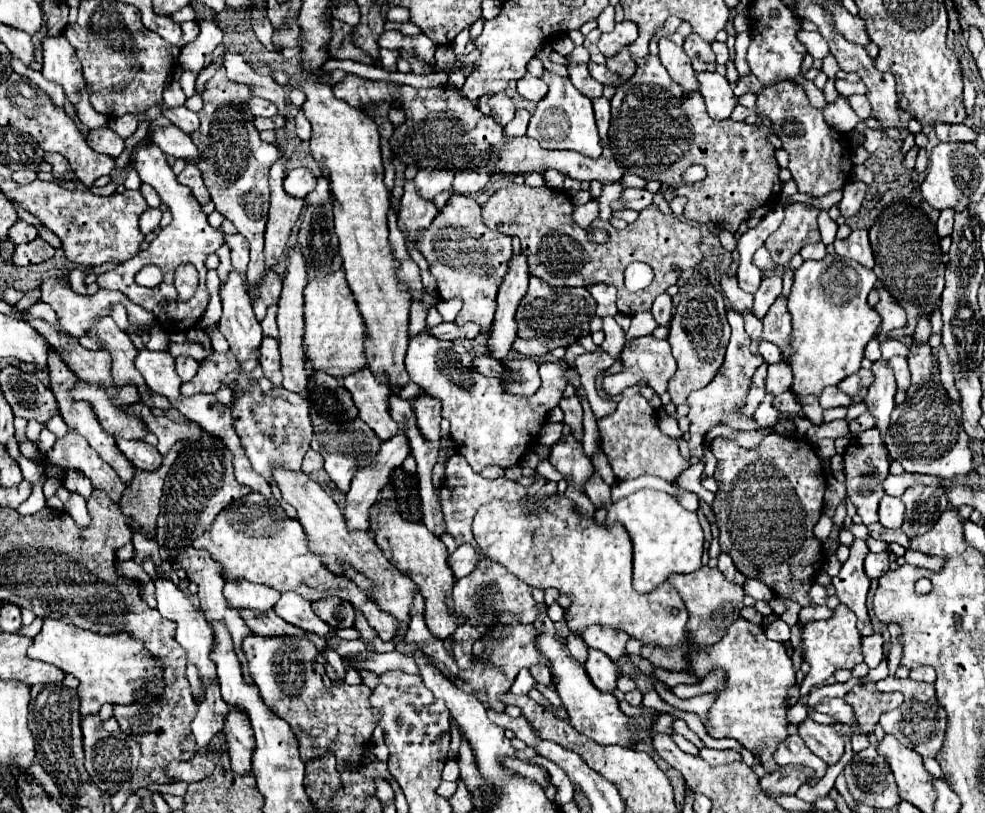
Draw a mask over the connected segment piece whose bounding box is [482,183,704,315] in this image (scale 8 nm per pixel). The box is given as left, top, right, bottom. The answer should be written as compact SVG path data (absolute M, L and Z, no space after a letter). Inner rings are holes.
M510 183L498 189L482 205L482 221L500 233L518 237L522 253L526 255L530 275L544 279L552 287L588 287L592 283L612 283L618 289L618 311L624 315L650 311L652 301L664 293L670 285L676 285L684 269L696 267L702 263L704 255L700 253L700 229L688 221L680 221L674 215L638 219L626 229L614 229L610 221L596 219L592 229L606 229L610 241L606 245L590 243L586 229L582 229L572 219L572 199L560 189L528 187ZM666 243L672 243L672 251L666 251ZM634 263L648 263L654 271L654 281L650 287L638 293L630 293L624 287L624 269Z

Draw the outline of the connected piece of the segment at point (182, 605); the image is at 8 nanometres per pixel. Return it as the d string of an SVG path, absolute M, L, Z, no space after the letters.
M144 557L142 561L142 569L152 577L154 585L156 585L156 601L158 601L158 611L166 617L166 619L174 619L178 629L176 629L176 641L188 651L188 661L194 663L198 667L200 677L216 677L216 665L212 663L210 649L214 643L214 635L212 635L212 627L206 623L206 619L202 619L202 615L194 609L192 601L188 599L188 595L184 591L180 591L170 579L162 577L156 573L156 565L150 557Z

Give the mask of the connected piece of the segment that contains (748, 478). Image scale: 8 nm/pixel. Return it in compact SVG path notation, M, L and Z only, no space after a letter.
M778 433L766 435L754 449L744 449L732 439L716 437L712 441L712 453L718 459L714 479L718 481L718 491L712 503L716 515L716 525L720 529L720 549L726 551L738 571L746 577L766 583L774 595L784 599L794 599L802 607L812 605L808 591L814 577L824 565L822 541L812 533L814 525L822 515L822 497L826 489L826 477L822 473L822 463L812 447L802 439L786 439Z

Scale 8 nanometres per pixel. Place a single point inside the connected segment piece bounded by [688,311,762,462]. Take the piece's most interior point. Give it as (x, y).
(708, 405)

